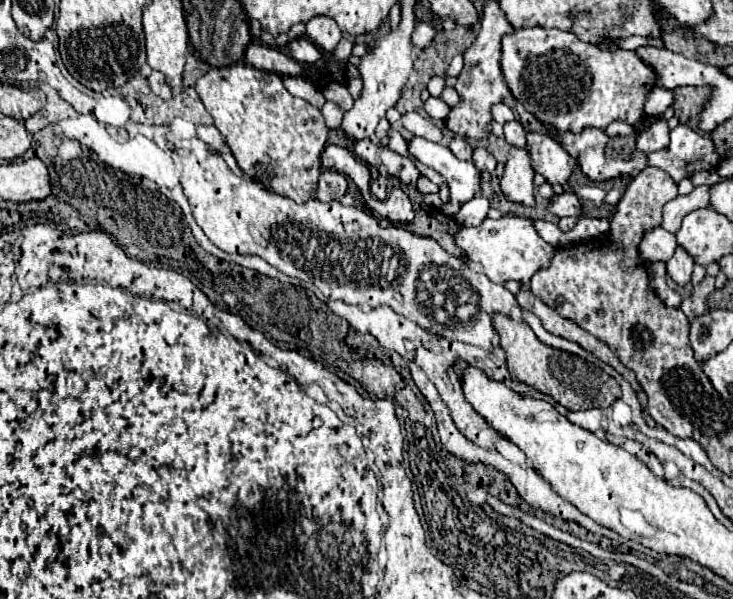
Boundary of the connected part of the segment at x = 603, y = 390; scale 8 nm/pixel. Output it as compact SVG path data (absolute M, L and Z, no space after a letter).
M496 314L494 328L500 336L502 350L506 352L506 364L508 364L512 378L516 382L524 382L524 384L532 386L534 390L538 390L542 394L552 396L564 408L568 408L572 412L590 410L590 408L604 410L604 408L612 406L614 400L618 400L622 396L620 386L616 384L616 380L612 376L608 376L598 366L584 362L582 358L578 358L574 354L554 350L554 348L542 344L526 322L516 322L508 316Z

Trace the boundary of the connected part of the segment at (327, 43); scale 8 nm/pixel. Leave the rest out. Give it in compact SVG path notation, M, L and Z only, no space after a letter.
M314 16L306 24L306 36L322 52L334 52L334 48L338 46L338 42L342 38L342 32L340 32L336 20L332 20L328 16Z

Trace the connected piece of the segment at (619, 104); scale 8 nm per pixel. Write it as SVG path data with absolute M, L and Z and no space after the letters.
M520 28L502 38L502 58L500 68L506 86L514 94L522 106L534 114L542 124L554 126L558 132L582 132L586 128L604 130L610 122L622 120L630 126L640 122L644 114L644 104L650 90L656 86L656 72L650 64L636 56L634 50L622 50L618 40L604 38L602 44L608 48L600 48L600 44L588 44L578 40L572 32L562 30L546 30L546 28Z

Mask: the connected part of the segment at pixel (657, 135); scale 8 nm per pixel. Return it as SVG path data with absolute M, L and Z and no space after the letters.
M656 120L648 130L644 130L638 140L636 140L636 148L640 152L656 152L668 146L670 142L670 130L666 126L666 120Z

